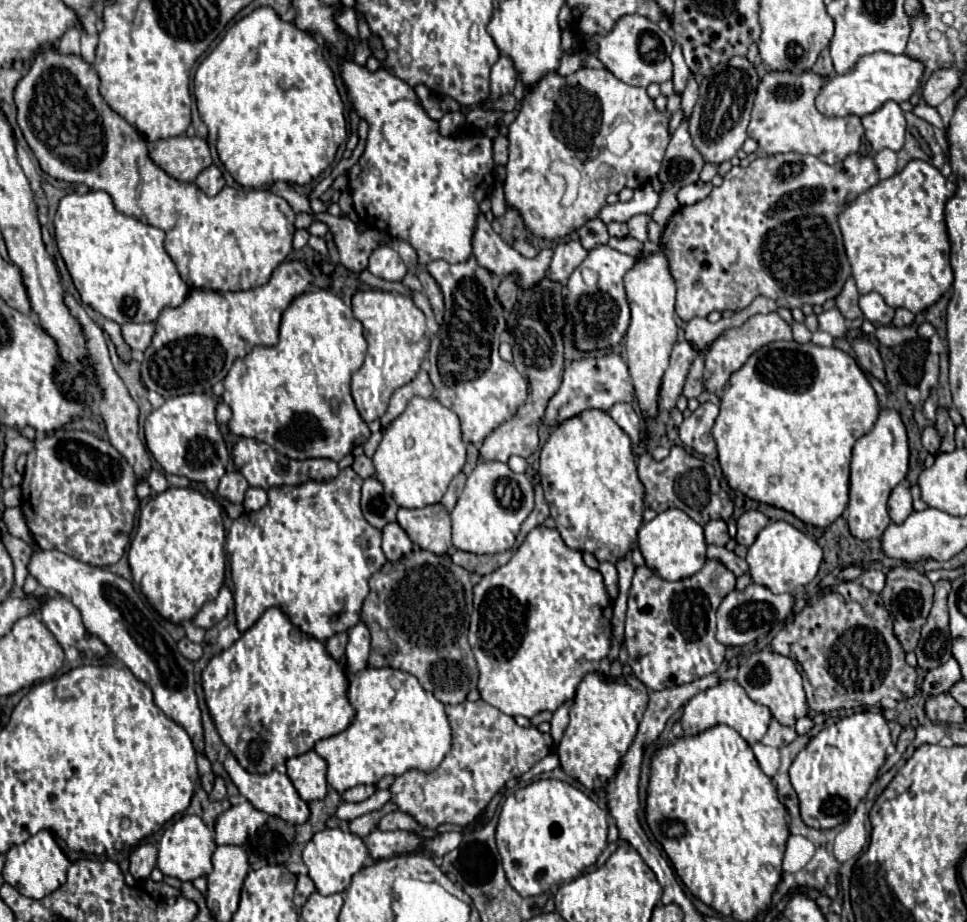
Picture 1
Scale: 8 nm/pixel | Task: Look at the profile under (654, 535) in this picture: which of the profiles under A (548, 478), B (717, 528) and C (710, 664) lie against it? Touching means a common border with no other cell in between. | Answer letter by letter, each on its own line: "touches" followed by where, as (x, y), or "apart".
A: touches (637, 533)
B: touches (704, 535)
C: touches (670, 579)

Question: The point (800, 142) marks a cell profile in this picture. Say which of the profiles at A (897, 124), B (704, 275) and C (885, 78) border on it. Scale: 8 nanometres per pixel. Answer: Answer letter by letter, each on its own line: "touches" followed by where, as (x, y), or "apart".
A: touches (863, 129)
B: touches (809, 154)
C: touches (828, 115)

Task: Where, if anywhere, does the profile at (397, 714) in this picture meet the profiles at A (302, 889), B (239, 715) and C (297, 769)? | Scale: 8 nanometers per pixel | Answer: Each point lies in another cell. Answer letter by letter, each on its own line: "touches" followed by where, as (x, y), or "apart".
A: apart
B: touches (349, 724)
C: touches (325, 763)

